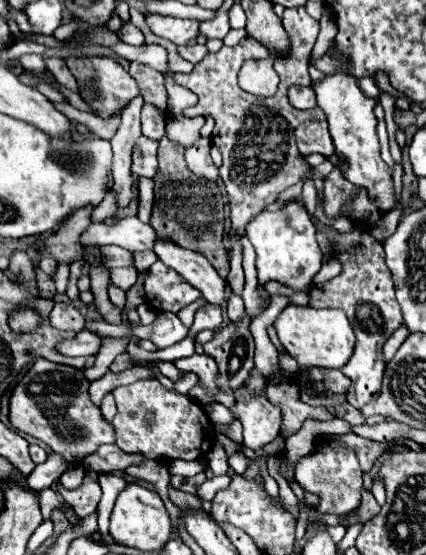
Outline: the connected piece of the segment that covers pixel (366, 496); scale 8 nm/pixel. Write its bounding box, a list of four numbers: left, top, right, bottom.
[342,493,380,527]

